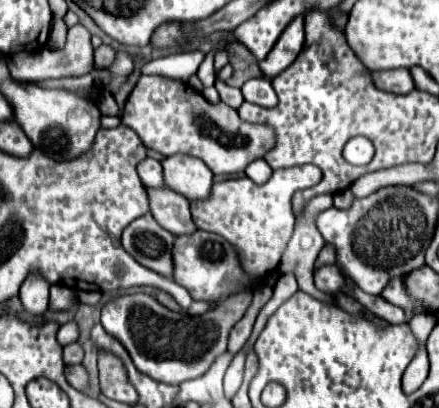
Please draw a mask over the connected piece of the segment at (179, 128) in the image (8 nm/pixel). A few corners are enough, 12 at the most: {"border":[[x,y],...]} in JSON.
{"border":[[141,76],[121,122],[165,156],[237,174],[273,148],[189,84]]}

